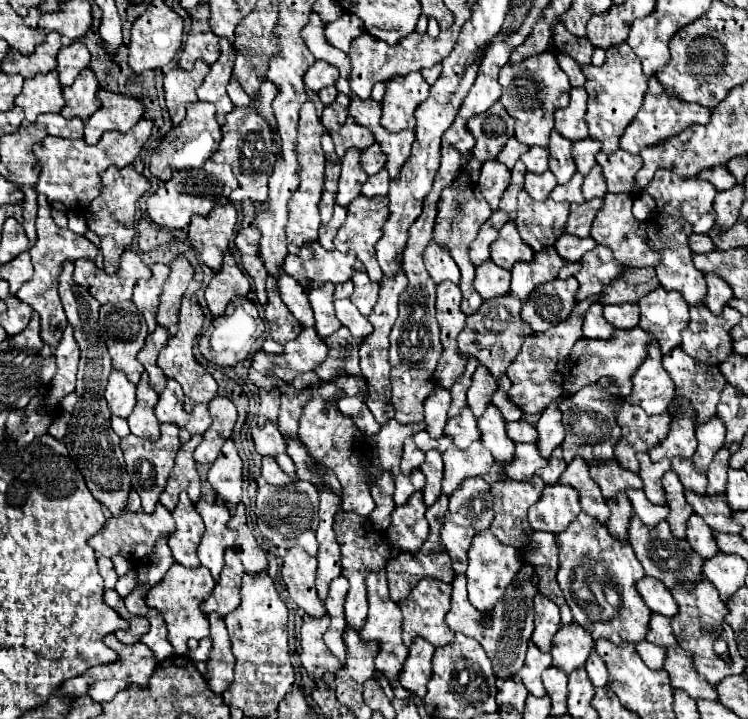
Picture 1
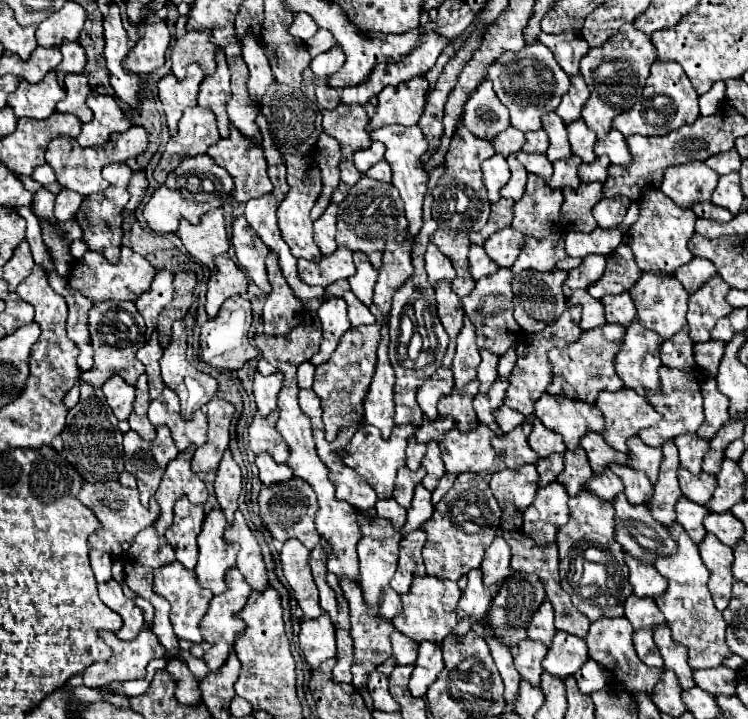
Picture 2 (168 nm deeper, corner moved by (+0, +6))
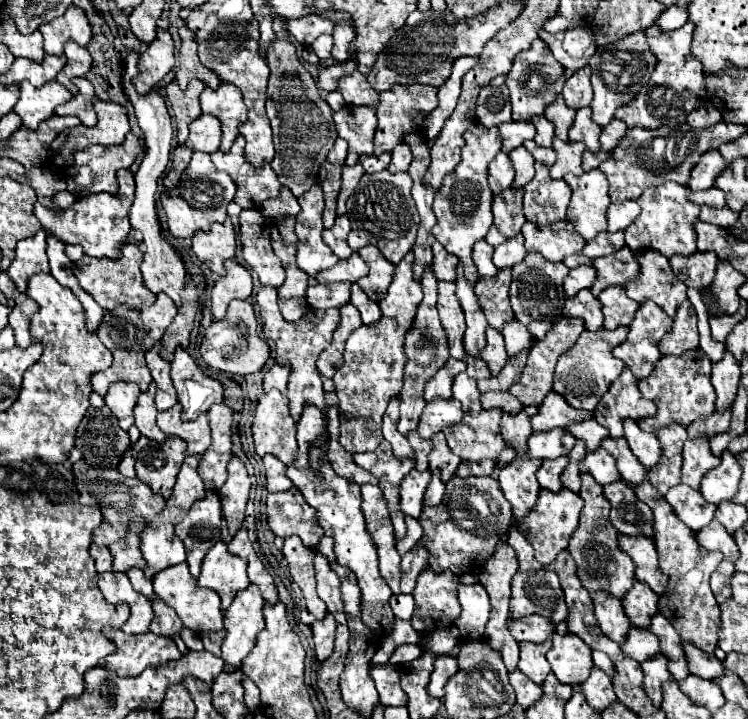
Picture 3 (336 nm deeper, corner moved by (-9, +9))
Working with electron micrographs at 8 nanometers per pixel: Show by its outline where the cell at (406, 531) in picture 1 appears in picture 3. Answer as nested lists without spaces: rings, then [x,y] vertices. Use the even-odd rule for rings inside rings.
[[[433,474],[433,476],[431,476],[431,482],[429,482],[427,490],[425,490],[423,506],[437,506],[437,504],[441,502],[443,494],[445,494],[445,484],[441,482],[439,474]]]

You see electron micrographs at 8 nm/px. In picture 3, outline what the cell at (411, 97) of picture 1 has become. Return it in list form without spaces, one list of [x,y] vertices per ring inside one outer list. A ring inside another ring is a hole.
[[[415,84],[415,86],[393,86],[387,92],[381,92],[381,100],[377,104],[377,130],[375,130],[375,154],[391,152],[399,142],[401,136],[407,132],[421,132],[425,116],[437,106],[437,90],[429,84]]]

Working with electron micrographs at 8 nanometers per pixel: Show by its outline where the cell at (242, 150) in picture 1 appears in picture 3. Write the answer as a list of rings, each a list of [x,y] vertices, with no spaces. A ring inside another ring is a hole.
[[[239,136],[229,152],[217,150],[211,154],[211,160],[217,170],[227,172],[237,184],[235,202],[241,208],[259,208],[261,202],[279,196],[279,176],[271,168],[271,162],[257,168],[251,166],[247,158],[243,158],[243,146],[243,136]]]

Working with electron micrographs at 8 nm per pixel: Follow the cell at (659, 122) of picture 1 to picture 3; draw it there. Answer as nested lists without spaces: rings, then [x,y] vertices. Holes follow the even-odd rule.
[[[687,22],[679,30],[663,32],[657,26],[647,28],[647,44],[651,52],[657,56],[657,66],[651,74],[649,88],[645,94],[637,94],[635,100],[627,106],[621,106],[615,112],[615,118],[623,120],[629,128],[633,126],[643,126],[647,130],[655,130],[659,126],[679,126],[687,120],[687,114],[693,112],[695,108],[703,106],[707,100],[707,90],[705,90],[705,76],[703,76],[703,66],[691,56],[689,44],[693,36],[695,26]]]

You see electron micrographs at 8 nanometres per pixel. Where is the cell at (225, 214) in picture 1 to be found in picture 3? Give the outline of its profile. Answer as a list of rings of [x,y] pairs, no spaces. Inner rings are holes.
[[[231,220],[213,224],[207,232],[197,230],[193,236],[193,252],[213,272],[223,274],[223,262],[235,256],[235,230]]]

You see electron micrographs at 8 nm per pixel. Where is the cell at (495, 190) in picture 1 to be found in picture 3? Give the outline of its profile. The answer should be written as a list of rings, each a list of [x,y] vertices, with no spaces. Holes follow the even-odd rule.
[[[499,152],[489,164],[489,188],[493,194],[499,194],[511,188],[515,178],[515,170],[511,166],[511,158],[505,152]]]

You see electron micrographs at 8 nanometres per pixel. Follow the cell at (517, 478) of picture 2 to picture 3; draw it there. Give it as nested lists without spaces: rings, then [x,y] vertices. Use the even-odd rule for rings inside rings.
[[[515,458],[499,472],[501,490],[507,502],[511,504],[513,518],[517,522],[521,522],[531,512],[531,508],[539,498],[541,486],[535,478],[539,466],[541,466],[539,458],[529,458],[529,460]]]

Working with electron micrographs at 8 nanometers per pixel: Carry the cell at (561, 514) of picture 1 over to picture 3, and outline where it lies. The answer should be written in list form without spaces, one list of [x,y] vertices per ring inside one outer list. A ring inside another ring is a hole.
[[[561,488],[559,492],[551,492],[551,490],[541,490],[539,492],[539,500],[537,500],[535,508],[531,508],[529,516],[525,516],[521,524],[517,524],[519,530],[533,544],[537,562],[547,566],[547,564],[551,564],[555,560],[555,556],[561,550],[567,548],[571,534],[577,530],[581,508],[583,508],[583,500],[579,498],[579,494],[575,494],[575,492],[567,490],[567,488]]]

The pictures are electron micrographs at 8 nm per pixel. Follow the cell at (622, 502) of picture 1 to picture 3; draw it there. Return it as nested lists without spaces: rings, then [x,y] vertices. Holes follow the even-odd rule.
[[[599,448],[597,452],[587,454],[585,460],[579,464],[579,470],[591,474],[603,486],[621,480],[621,474],[619,474],[619,470],[615,466],[615,458],[603,448]]]

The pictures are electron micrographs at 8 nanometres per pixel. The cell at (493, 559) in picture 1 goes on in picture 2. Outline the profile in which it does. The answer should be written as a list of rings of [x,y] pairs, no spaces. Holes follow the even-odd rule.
[[[472,569],[468,573],[468,587],[462,591],[462,597],[456,607],[456,619],[470,619],[472,623],[480,623],[490,609],[490,601],[492,597],[482,585],[482,573],[478,573],[478,569]]]

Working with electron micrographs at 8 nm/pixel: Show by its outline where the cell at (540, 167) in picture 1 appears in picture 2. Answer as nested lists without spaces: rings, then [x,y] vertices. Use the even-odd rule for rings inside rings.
[[[544,129],[526,133],[526,143],[524,143],[522,151],[526,151],[526,153],[546,153],[546,149],[548,149],[548,135],[546,135]]]

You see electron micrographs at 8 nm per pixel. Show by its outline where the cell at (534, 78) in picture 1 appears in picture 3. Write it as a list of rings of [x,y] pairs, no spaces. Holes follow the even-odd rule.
[[[537,38],[529,50],[523,50],[515,56],[513,68],[507,74],[507,88],[511,96],[511,106],[513,106],[513,120],[531,120],[533,116],[541,116],[545,108],[555,102],[557,94],[561,94],[563,84],[567,82],[565,68],[553,58],[549,46]]]

